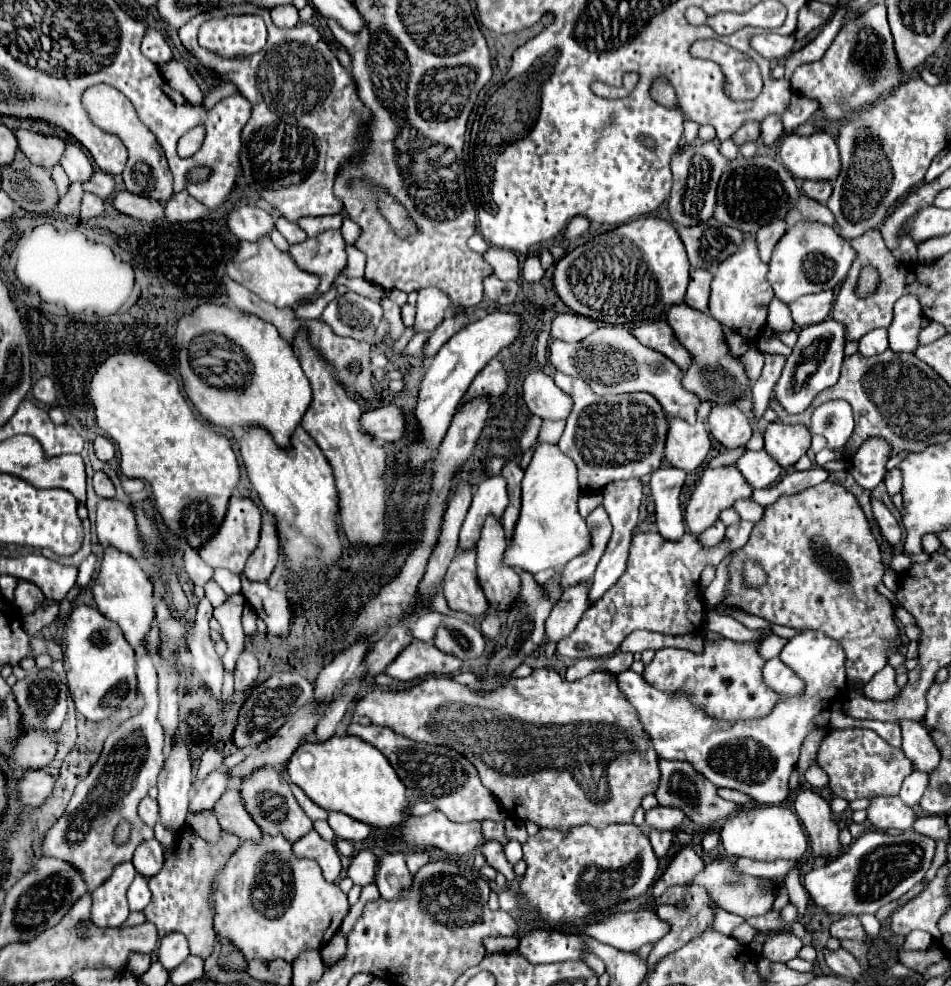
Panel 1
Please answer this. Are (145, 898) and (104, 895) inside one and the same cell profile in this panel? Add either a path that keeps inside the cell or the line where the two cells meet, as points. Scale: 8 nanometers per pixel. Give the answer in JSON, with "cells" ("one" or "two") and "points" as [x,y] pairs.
{"cells":"two","points":[[130,912],[126,895],[128,889],[130,888],[130,885],[133,883],[133,880],[135,879],[135,876],[138,873]]}

